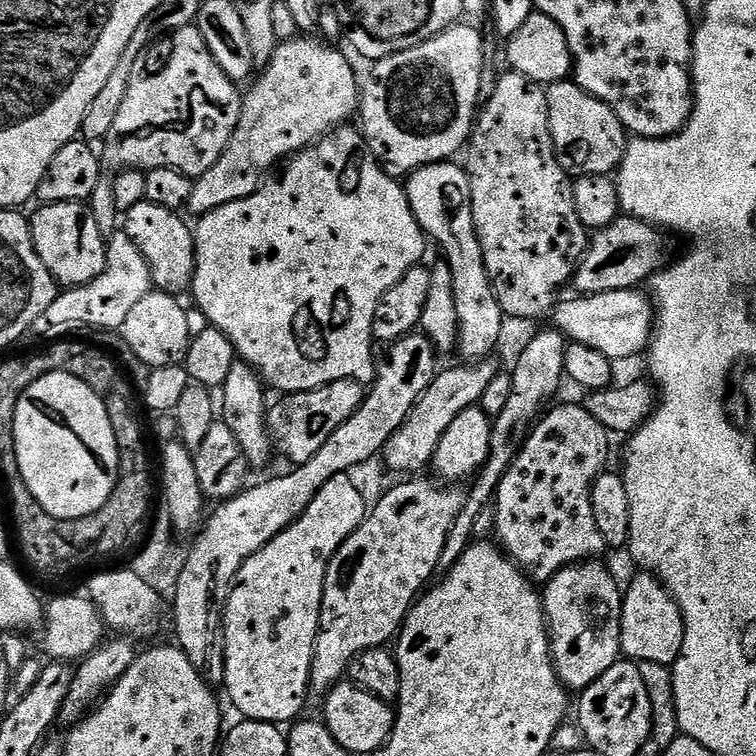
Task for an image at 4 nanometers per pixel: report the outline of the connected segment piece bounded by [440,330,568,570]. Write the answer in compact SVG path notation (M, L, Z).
M549 330L549 332L538 333L521 350L520 357L516 360L516 369L511 369L510 372L512 377L510 399L506 401L502 414L494 417L488 461L484 463L484 467L476 473L471 481L471 484L473 483L472 489L467 489L462 510L458 514L454 526L450 526L450 534L446 538L446 546L442 550L442 558L440 559L441 569L452 568L454 562L458 562L458 558L468 549L469 544L473 543L472 531L476 528L476 519L483 514L487 504L489 507L493 503L496 488L502 482L506 470L512 465L516 455L520 453L521 446L528 438L529 429L537 423L538 417L549 407L548 399L559 390L560 383L565 383L564 363L566 362L567 349L568 344L564 333Z

